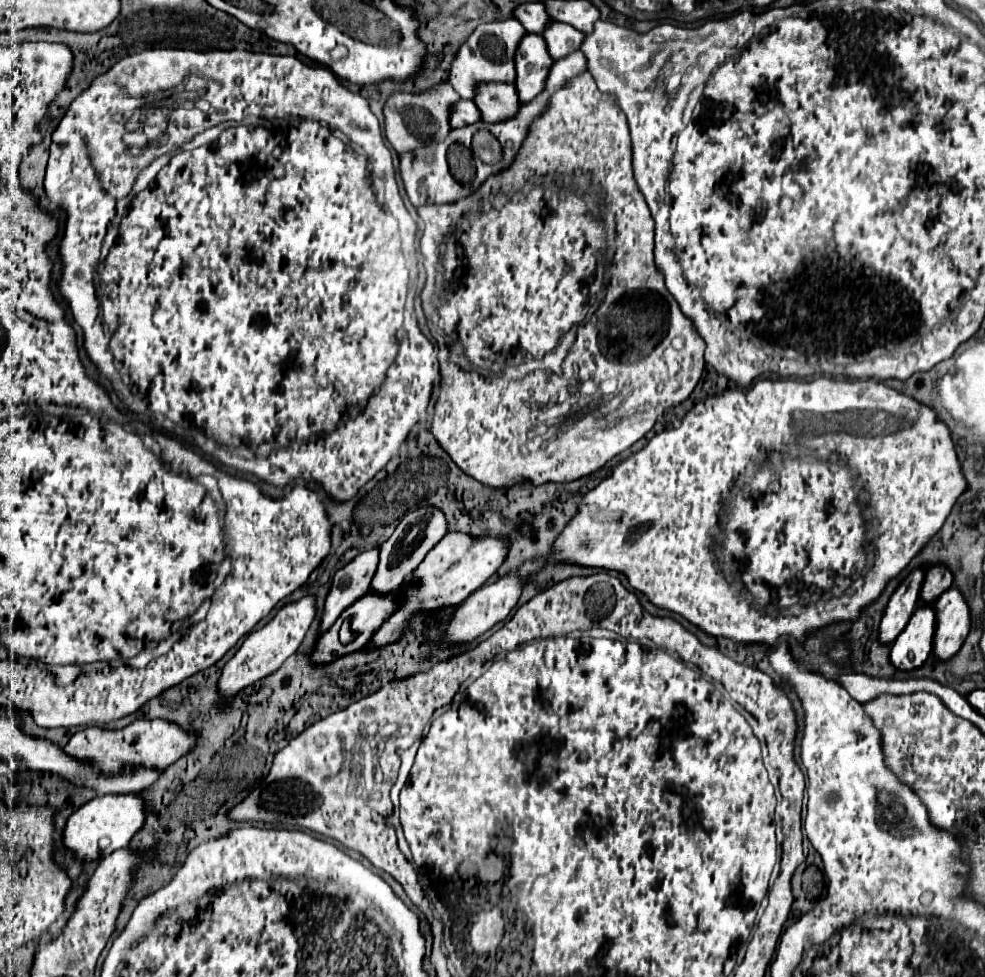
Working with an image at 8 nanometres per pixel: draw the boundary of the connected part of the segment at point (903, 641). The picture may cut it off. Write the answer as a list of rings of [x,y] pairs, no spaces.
[[[919,606],[891,646],[891,664],[905,672],[921,668],[931,654],[933,628],[935,610],[929,606]]]

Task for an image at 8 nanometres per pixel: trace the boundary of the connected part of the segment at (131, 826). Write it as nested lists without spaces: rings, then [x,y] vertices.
[[[105,794],[101,798],[93,798],[91,802],[87,802],[85,806],[81,806],[77,812],[73,812],[65,824],[63,830],[63,846],[83,864],[87,862],[95,862],[101,858],[101,854],[97,852],[97,842],[99,838],[107,836],[111,838],[111,846],[103,852],[103,856],[125,848],[129,844],[129,838],[133,838],[133,834],[141,828],[141,818],[145,818],[145,810],[141,810],[141,798],[137,798],[137,794],[121,794],[121,796],[111,796]]]

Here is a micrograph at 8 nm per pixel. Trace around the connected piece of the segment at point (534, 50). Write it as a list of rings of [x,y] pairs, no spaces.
[[[525,34],[515,52],[515,88],[521,102],[529,102],[541,90],[551,64],[545,40],[539,34]]]

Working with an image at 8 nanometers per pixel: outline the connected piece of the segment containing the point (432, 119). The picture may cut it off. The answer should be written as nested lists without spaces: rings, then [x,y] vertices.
[[[441,82],[425,92],[391,94],[383,106],[387,140],[391,142],[391,146],[397,152],[405,152],[405,150],[413,150],[417,146],[423,146],[433,136],[445,138],[445,134],[449,134],[449,130],[451,130],[451,126],[447,124],[449,110],[451,110],[453,102],[457,102],[457,98],[459,98],[459,94],[453,90],[453,86],[449,86],[449,82]]]

